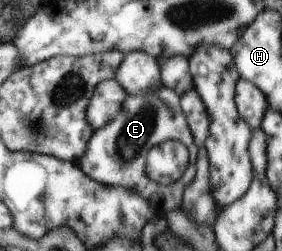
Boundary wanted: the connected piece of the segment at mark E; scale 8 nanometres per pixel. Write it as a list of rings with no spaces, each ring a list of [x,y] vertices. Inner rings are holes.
[[[166,86],[145,96],[128,95],[119,111],[118,117],[104,127],[93,130],[87,143],[87,150],[77,161],[80,169],[108,187],[123,187],[140,194],[152,207],[153,211],[166,214],[180,209],[185,189],[193,182],[197,172],[199,147],[195,144],[188,122],[184,117],[180,96]],[[168,140],[183,143],[189,151],[189,164],[186,175],[170,184],[162,184],[147,176],[145,167],[148,152],[159,143]]]

